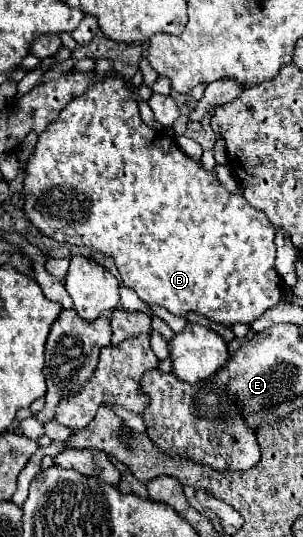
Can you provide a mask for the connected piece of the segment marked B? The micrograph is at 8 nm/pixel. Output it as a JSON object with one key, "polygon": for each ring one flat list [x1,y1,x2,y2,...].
{"polygon":[[108,79,100,85,94,85,88,89,82,97,72,99,60,115,46,127,44,133,40,133,36,149,26,165,26,179,24,179,24,213,26,217,48,237,54,237,56,241,70,243,70,245,86,245,90,249,98,249,104,255,114,257,116,267,122,275,122,281,126,287,132,287,142,301,146,303,158,303,166,307,174,315,184,315,188,311,200,313,212,321,232,325,232,323,248,323,252,325,268,307,276,305,282,297,284,283,280,281,280,275,274,269,276,259,276,247,274,247,274,227,268,221,268,217,254,209,242,195,234,195,224,189,224,185,218,181,216,171,206,171,200,163,200,159,192,159,184,155,172,141,172,137,158,133,150,129,146,123,142,123,138,113,138,97,134,93,128,93,122,79]]}

